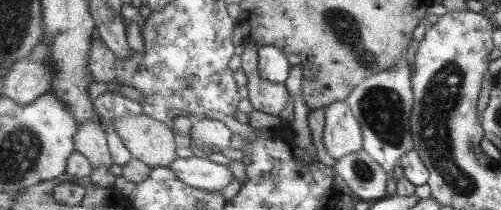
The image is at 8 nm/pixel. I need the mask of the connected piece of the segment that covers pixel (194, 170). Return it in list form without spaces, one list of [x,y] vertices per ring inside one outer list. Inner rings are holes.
[[[178,157],[170,167],[181,181],[203,191],[221,191],[235,179],[227,164],[217,164],[209,158]]]

